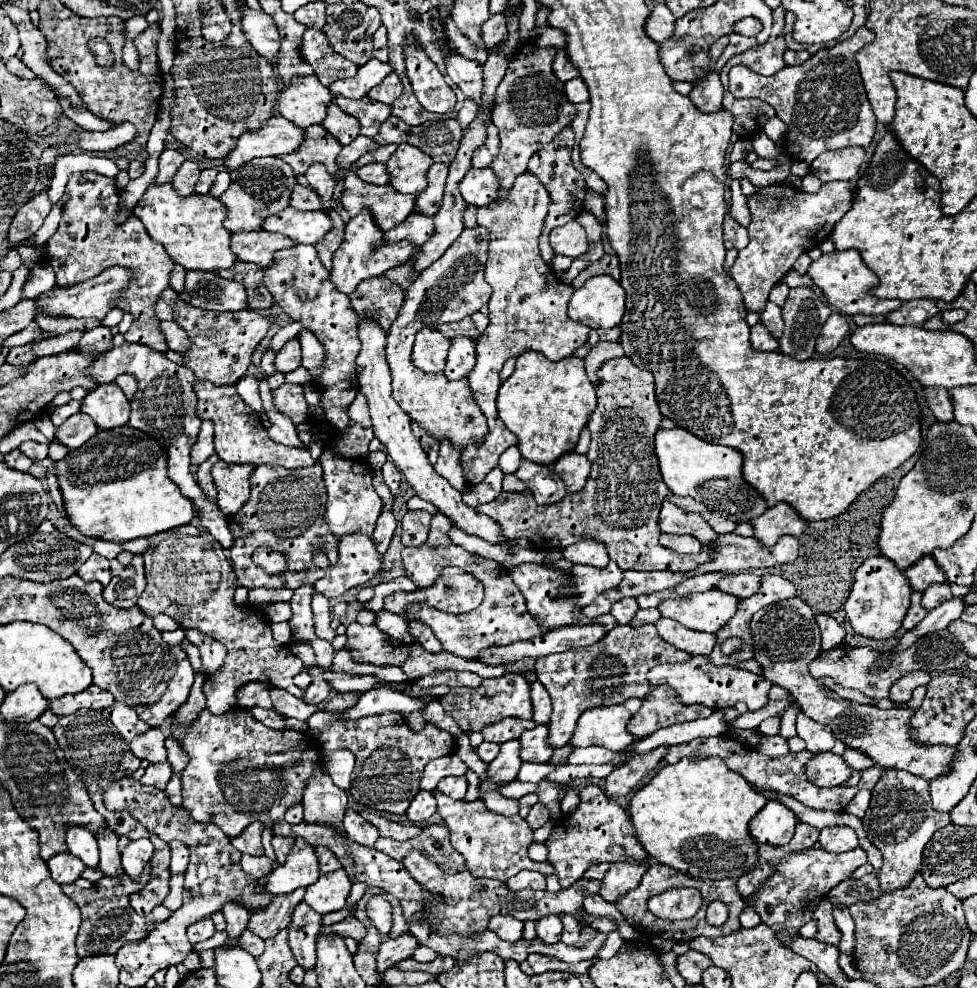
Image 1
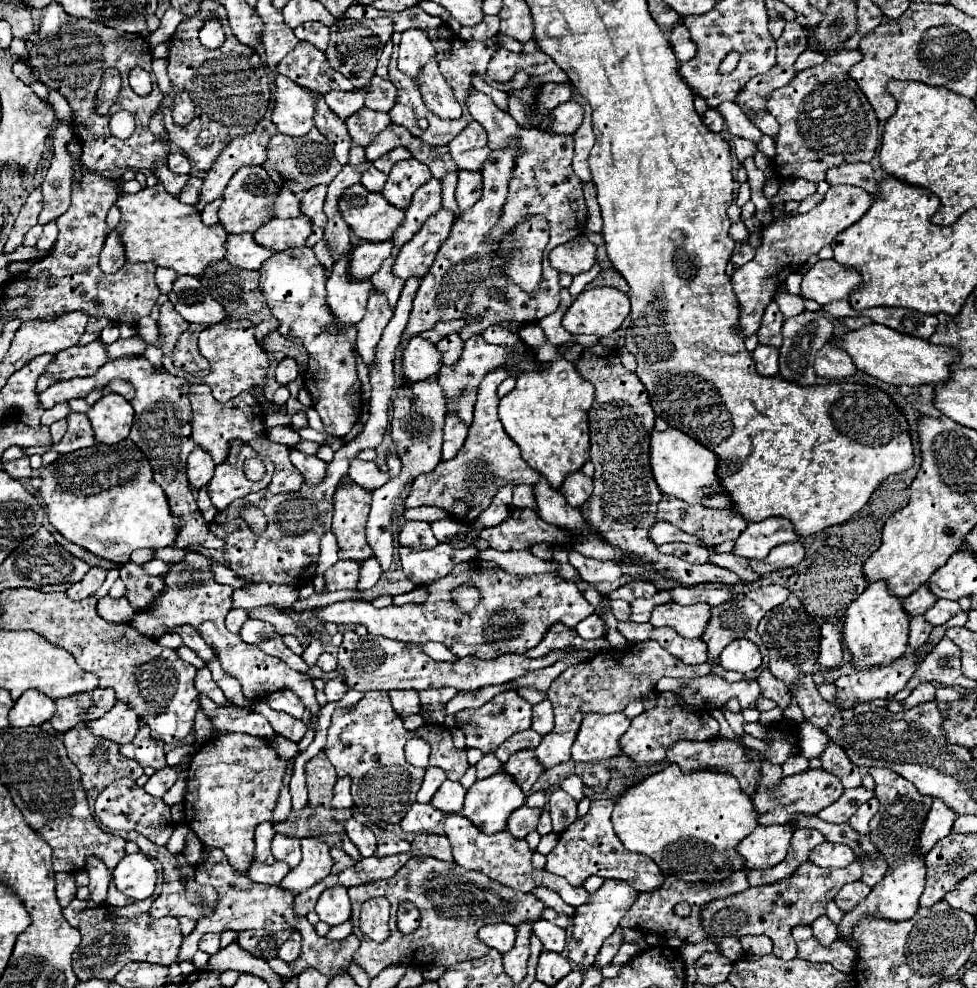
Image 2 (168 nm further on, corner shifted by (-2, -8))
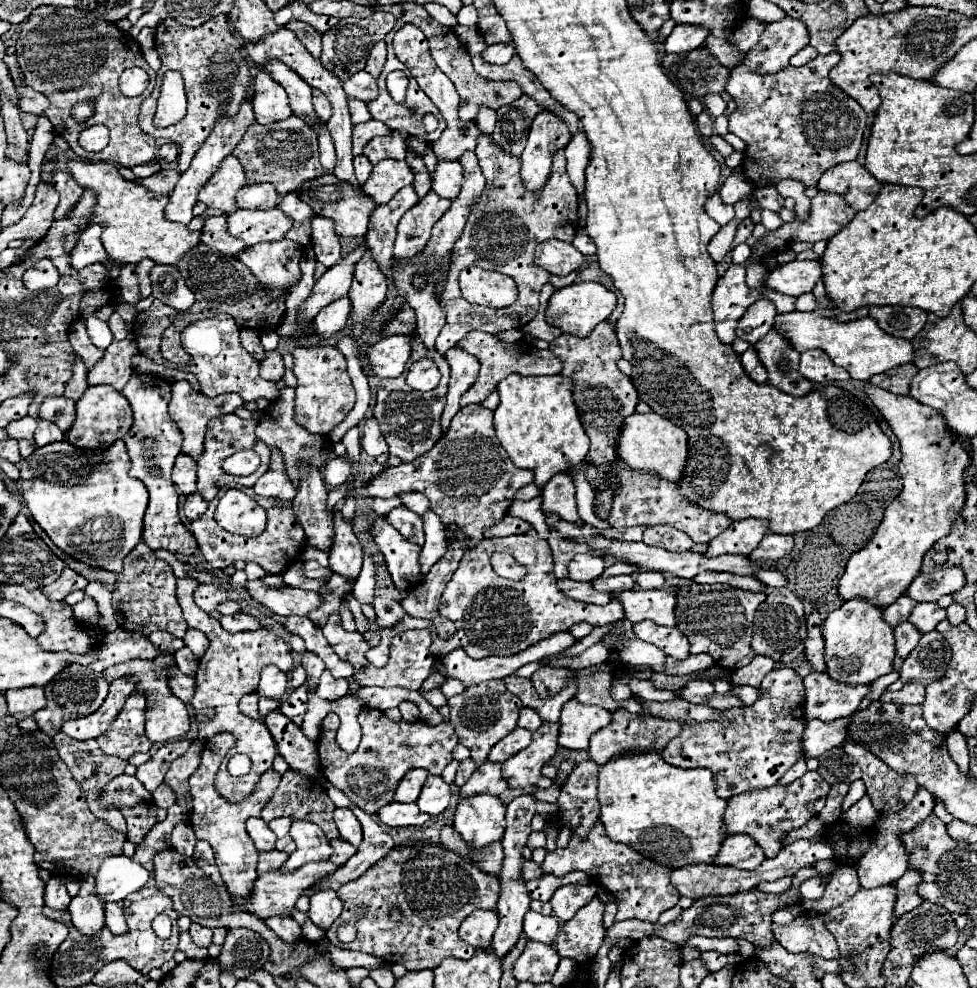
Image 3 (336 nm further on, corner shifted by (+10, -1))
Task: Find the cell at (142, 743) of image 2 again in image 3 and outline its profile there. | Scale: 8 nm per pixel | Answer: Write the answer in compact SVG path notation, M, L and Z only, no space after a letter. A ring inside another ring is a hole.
M131 694L121 708L117 720L101 738L97 738L99 748L105 754L129 760L137 752L149 752L151 742L145 738L145 696Z

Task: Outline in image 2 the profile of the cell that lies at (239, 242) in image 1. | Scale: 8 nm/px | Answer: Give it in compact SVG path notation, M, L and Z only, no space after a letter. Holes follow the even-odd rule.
M229 233L225 241L225 259L241 269L259 269L265 259L273 255L269 249L261 249L261 245L255 243L251 233Z

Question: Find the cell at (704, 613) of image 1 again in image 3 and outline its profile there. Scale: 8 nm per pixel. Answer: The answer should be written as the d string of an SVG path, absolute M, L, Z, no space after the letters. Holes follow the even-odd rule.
M625 590L613 596L621 600L625 608L625 618L633 624L641 620L653 620L661 626L677 626L677 598L667 590Z

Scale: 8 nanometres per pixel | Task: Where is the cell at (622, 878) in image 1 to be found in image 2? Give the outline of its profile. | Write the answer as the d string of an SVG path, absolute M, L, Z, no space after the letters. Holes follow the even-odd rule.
M607 879L591 897L589 897L589 905L581 905L577 907L577 919L573 919L573 931L571 931L571 943L567 945L569 951L569 959L577 965L593 965L595 957L603 945L603 941L619 927L621 917L627 913L627 909L633 905L635 897L639 893L633 891L633 887L629 887L625 881L613 881Z

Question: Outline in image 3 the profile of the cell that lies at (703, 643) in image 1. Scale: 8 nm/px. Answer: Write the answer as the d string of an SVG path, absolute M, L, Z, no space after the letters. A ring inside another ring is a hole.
M643 620L633 624L633 632L637 638L649 644L655 644L657 648L661 648L667 656L673 656L675 660L683 660L691 654L689 640L677 628L665 628L665 626L657 626L651 620Z

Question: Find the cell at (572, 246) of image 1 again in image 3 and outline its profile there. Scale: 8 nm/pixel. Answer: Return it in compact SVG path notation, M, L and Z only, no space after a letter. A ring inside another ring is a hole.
M545 240L535 248L535 264L545 268L549 274L565 276L573 270L579 270L585 256L563 240Z

